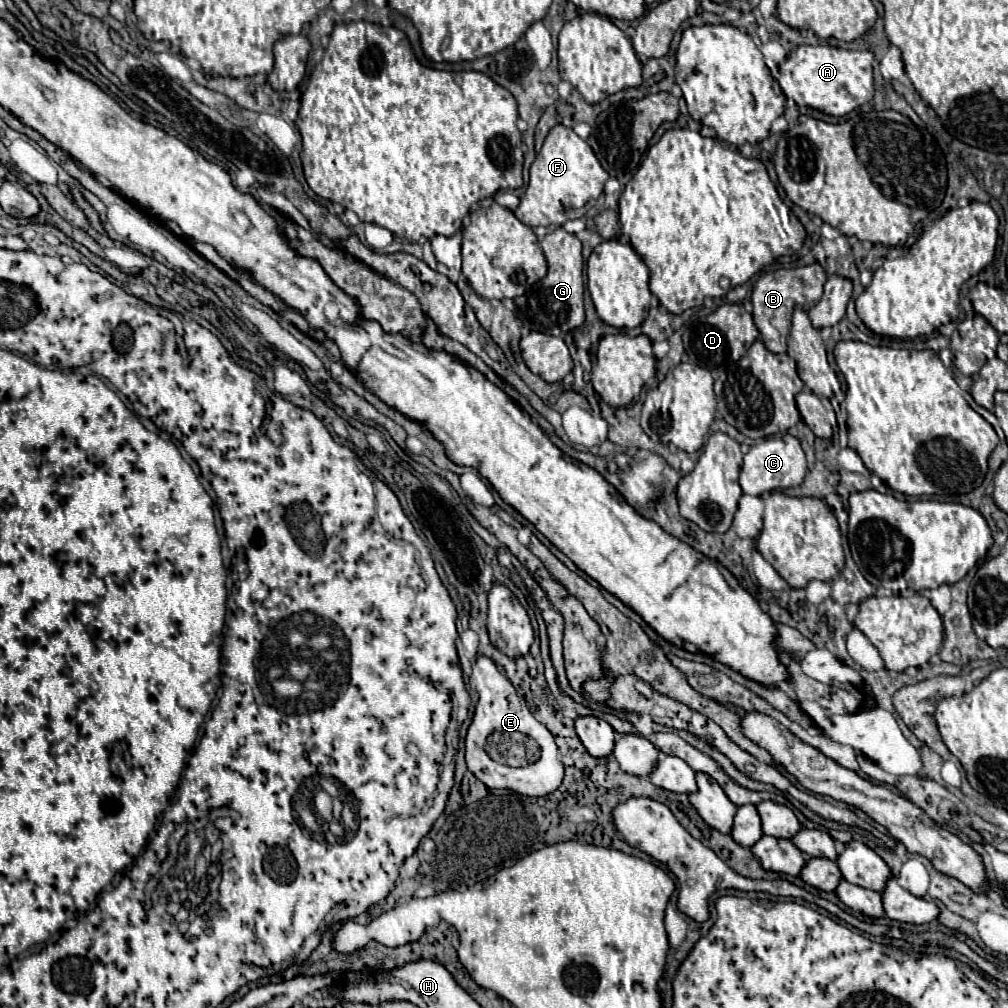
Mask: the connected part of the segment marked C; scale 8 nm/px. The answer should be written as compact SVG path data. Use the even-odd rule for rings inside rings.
M783 435L783 439L771 437L771 439L765 439L761 443L755 443L751 447L751 451L743 457L739 485L741 485L743 493L763 495L765 491L801 485L805 473L807 473L807 461L805 461L805 453L801 449L801 443L791 435Z

